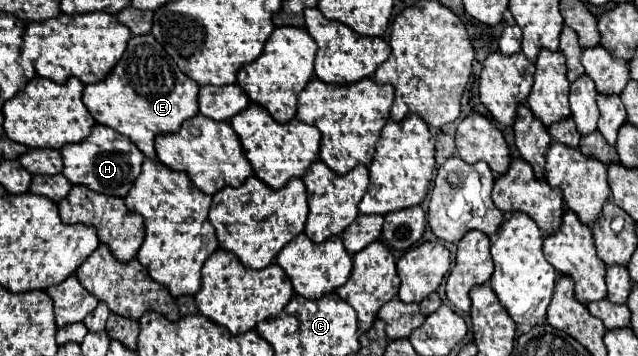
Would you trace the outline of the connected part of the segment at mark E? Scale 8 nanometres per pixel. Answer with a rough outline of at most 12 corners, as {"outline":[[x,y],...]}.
{"outline":[[134,35],[84,87],[96,119],[154,159],[154,137],[198,113],[190,81],[152,35]]}

